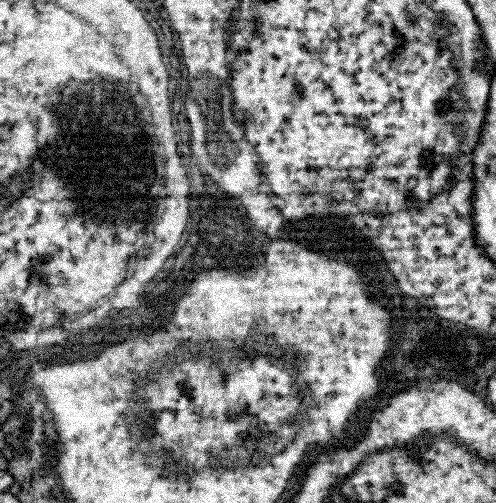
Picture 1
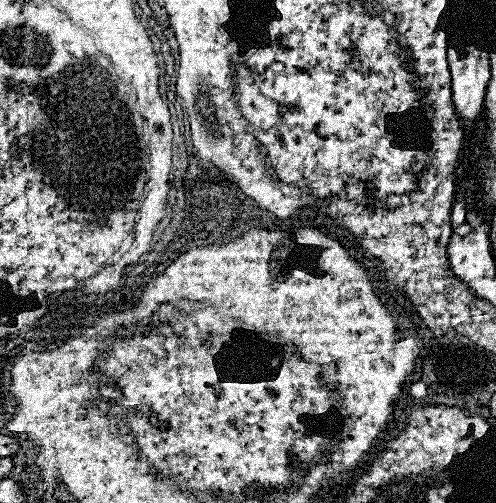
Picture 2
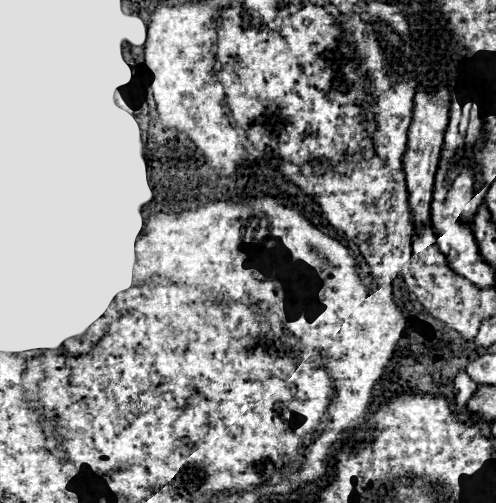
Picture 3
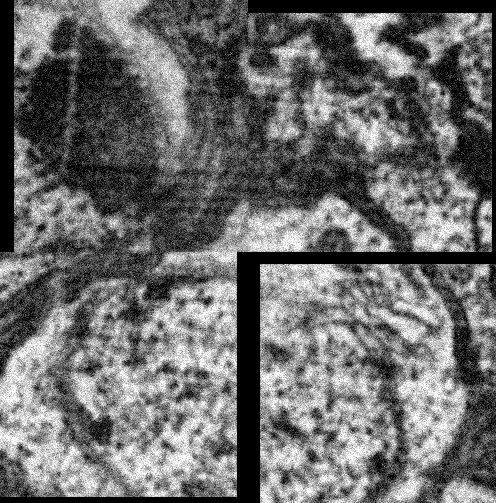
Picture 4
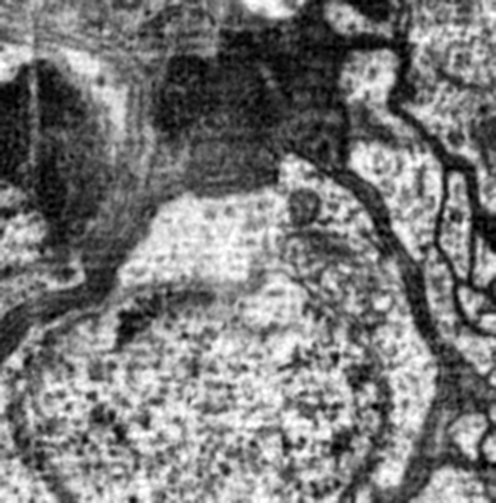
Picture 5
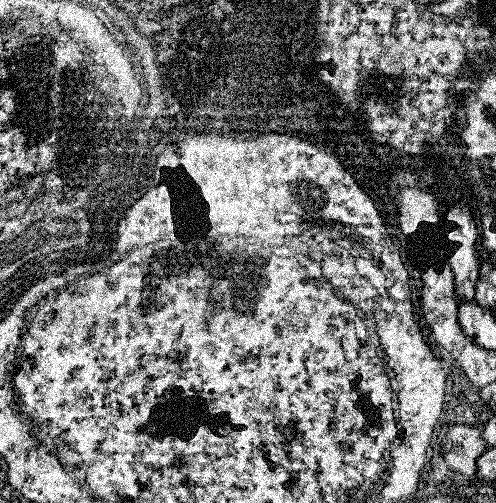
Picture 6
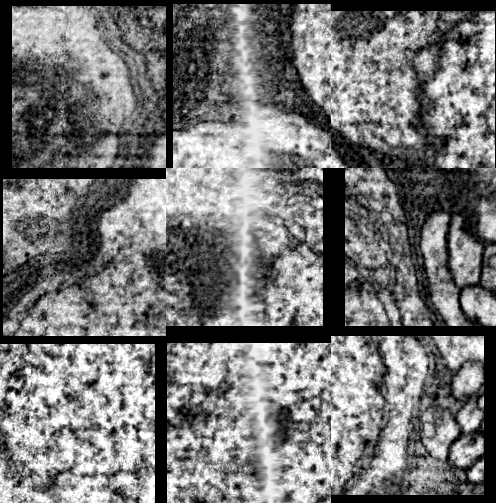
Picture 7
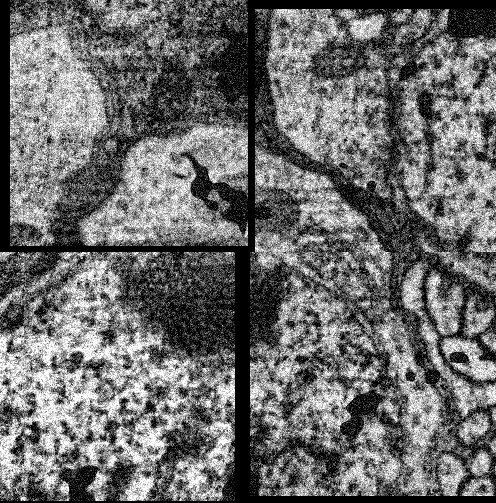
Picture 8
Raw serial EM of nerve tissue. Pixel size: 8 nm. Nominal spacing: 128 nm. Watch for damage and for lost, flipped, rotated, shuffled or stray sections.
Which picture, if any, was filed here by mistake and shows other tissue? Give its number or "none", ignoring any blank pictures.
none

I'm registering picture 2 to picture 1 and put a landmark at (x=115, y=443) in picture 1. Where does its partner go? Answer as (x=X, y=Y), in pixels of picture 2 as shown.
(x=129, y=428)

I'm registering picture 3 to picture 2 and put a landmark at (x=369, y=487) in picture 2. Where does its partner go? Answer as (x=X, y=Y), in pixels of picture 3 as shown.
(x=339, y=457)

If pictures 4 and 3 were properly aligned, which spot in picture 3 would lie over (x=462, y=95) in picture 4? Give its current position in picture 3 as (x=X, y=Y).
(x=372, y=57)

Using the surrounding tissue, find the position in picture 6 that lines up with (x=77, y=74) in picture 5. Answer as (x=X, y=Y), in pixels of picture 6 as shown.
(x=101, y=32)

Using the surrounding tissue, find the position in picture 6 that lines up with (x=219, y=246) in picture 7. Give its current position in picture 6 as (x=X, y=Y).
(x=231, y=257)

